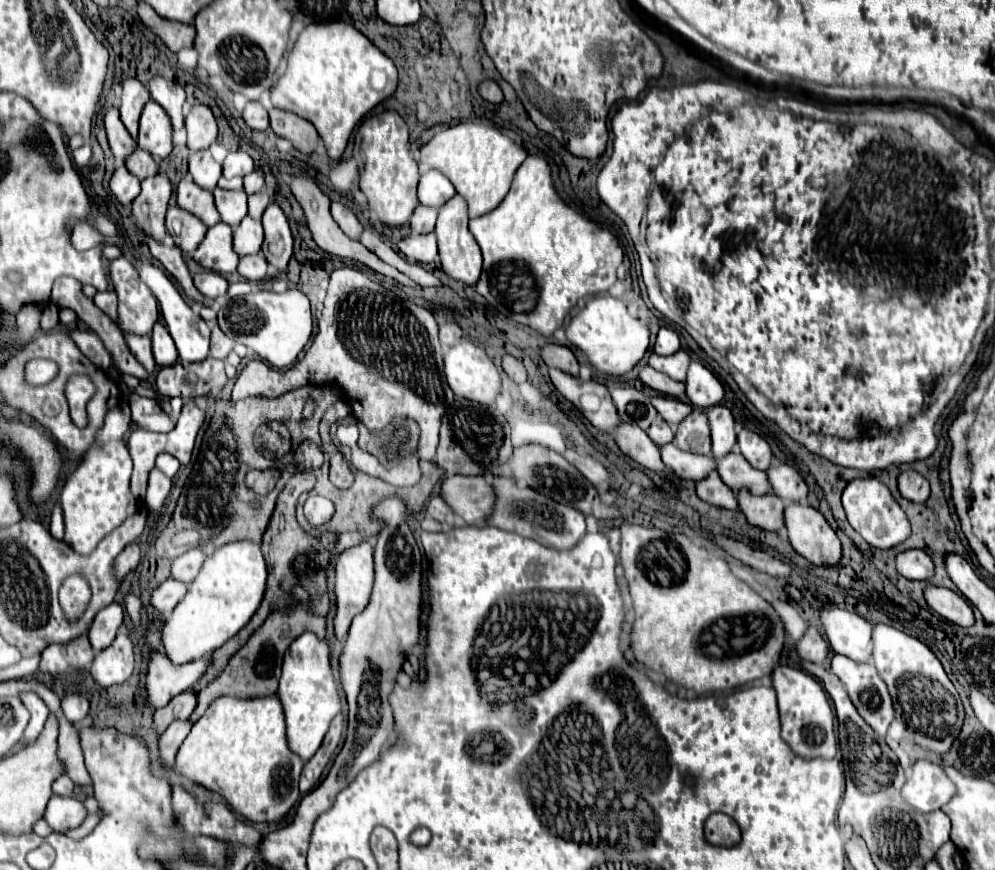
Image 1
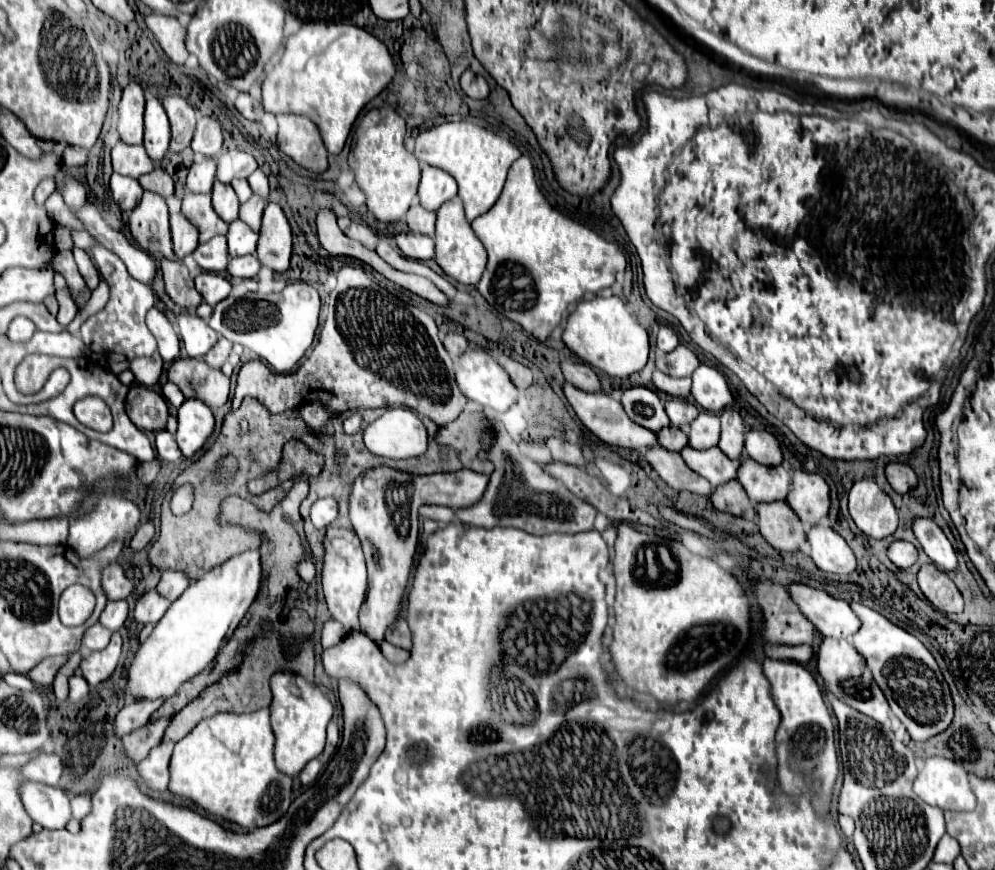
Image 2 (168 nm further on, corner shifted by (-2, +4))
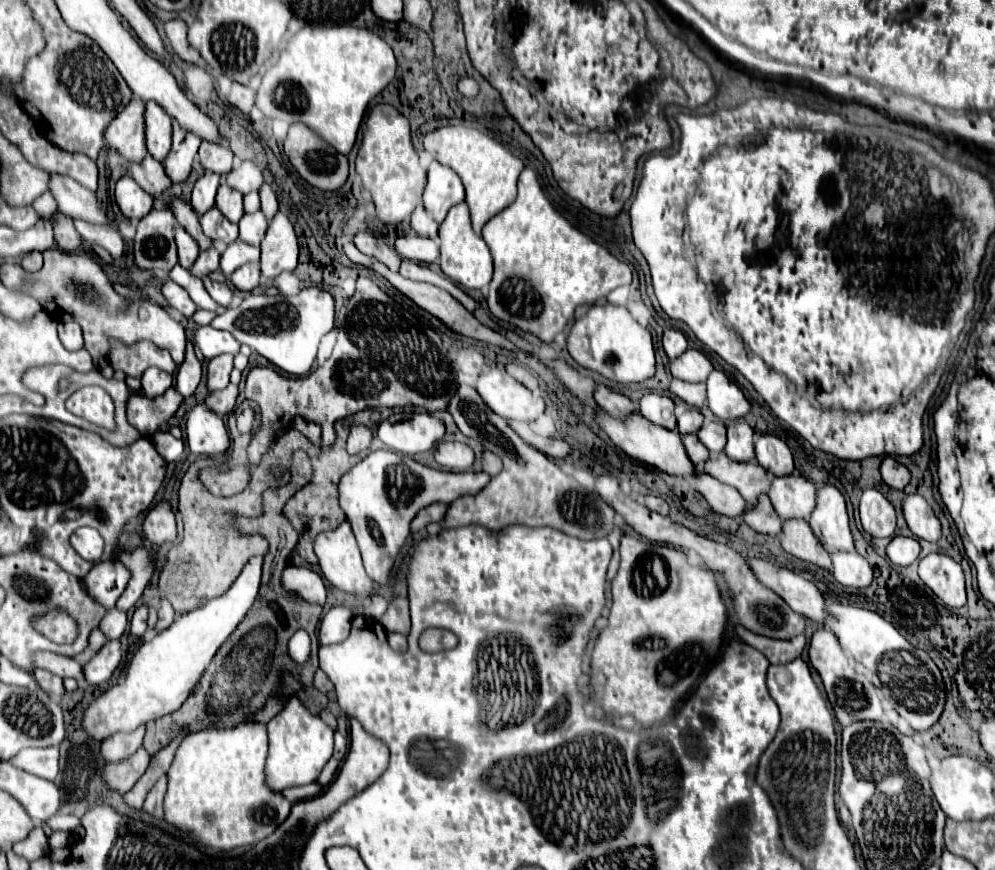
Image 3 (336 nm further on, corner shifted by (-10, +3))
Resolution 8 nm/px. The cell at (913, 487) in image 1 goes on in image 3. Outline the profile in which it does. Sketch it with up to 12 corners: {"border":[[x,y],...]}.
{"border":[[883,458],[881,476],[889,488],[903,490],[911,482],[909,468]]}

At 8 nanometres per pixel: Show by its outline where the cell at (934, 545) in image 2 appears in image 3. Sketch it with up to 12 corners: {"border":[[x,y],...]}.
{"border":[[923,496],[903,500],[909,530],[927,542],[941,538],[941,524]]}

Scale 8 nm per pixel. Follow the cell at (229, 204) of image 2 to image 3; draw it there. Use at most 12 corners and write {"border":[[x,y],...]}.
{"border":[[221,182],[215,206],[231,220],[243,216],[243,194]]}

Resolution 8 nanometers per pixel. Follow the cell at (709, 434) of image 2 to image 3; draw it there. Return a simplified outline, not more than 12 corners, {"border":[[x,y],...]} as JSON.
{"border":[[705,420],[697,436],[709,452],[723,452],[725,424]]}

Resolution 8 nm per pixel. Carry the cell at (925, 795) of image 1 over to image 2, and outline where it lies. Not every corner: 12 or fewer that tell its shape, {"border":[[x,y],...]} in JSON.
{"border":[[929,757],[913,783],[943,811],[975,809],[969,773]]}

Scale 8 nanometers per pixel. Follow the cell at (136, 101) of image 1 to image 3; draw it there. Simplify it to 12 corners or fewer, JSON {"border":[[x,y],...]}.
{"border":[[133,96],[105,132],[105,144],[143,160],[145,104]]}

